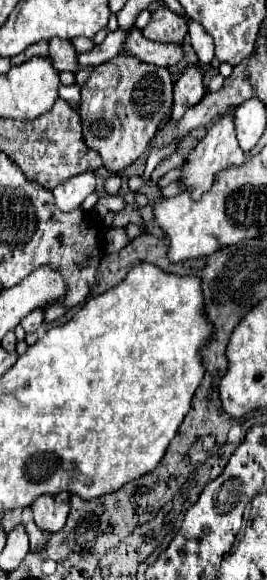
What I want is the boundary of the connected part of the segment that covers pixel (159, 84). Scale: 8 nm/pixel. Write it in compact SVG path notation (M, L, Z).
M118 54L96 66L90 80L82 86L80 116L84 142L100 154L106 170L122 172L142 156L158 124L172 108L172 86L174 82L168 68L138 62L138 58L128 54Z

